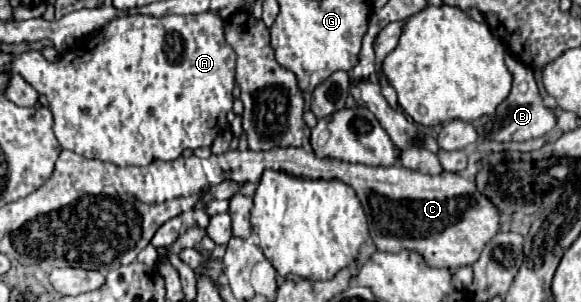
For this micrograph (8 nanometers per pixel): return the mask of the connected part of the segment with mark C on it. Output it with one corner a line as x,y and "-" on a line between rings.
272,147
268,151
226,151
216,155
216,185
222,181
234,181
238,185
244,183
258,183
266,169
284,171
294,177
304,179
340,179
342,183
350,185
368,217
370,237
380,251
400,251
400,249
416,249
432,267
448,267
458,269
464,265
474,265
488,241
496,237
502,229
500,209
476,187
476,181
464,179
458,173
440,173
440,175
426,175
414,169
406,169
402,165
392,167
368,167
358,163
346,163
332,157
318,157
314,151
306,151
302,147

